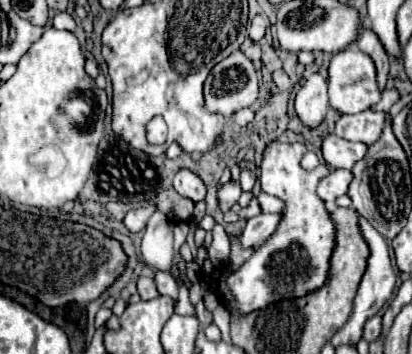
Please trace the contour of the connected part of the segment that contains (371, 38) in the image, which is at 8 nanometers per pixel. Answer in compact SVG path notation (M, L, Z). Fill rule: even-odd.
M363 30L359 40L357 40L357 48L373 60L373 64L377 68L377 84L379 84L379 90L383 92L385 82L387 82L387 74L389 74L389 56L383 50L383 46L381 46L379 38L375 36L375 32L373 30Z

